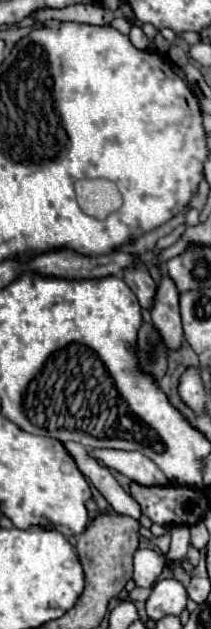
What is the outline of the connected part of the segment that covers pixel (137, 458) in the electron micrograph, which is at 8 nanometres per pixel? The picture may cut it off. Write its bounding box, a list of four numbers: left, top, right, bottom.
[90,449,170,485]

